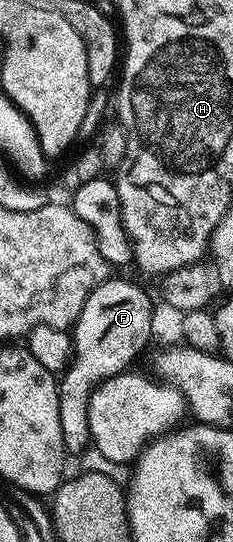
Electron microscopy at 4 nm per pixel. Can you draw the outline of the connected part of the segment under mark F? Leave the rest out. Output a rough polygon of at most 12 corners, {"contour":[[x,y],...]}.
{"contour":[[140,285],[92,289],[59,378],[64,452],[89,448],[88,399],[152,337]]}

